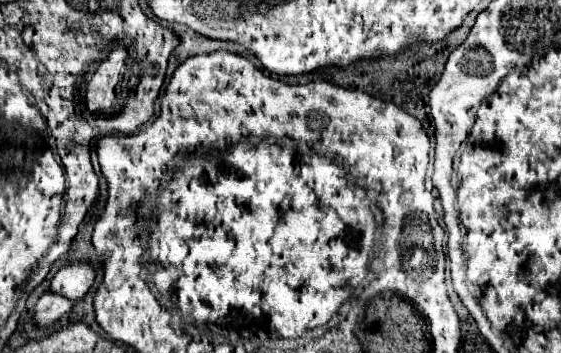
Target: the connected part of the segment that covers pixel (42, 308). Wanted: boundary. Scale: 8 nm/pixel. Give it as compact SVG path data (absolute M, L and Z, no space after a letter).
M43 293L35 307L35 321L37 325L53 325L61 315L71 311L75 303L59 297L59 293Z

